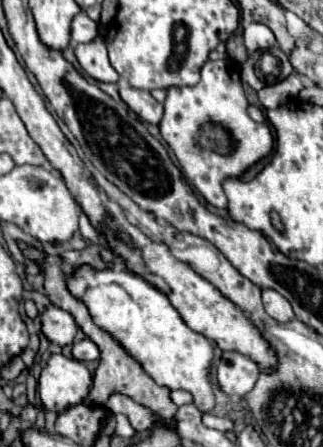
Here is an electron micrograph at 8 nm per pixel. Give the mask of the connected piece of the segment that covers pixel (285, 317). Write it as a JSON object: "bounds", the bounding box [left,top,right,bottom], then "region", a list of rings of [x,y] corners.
{"bounds":[263,289,295,323],"region":[[[263,289],[263,305],[265,305],[267,315],[273,317],[279,323],[287,323],[295,317],[293,309],[291,309],[291,303],[273,289]]]}

